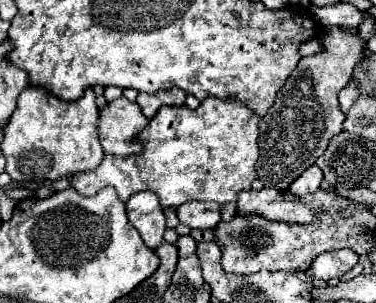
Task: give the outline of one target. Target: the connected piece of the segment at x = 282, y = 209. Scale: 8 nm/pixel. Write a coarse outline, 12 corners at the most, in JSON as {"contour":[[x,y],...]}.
{"contour":[[278,189],[242,191],[238,215],[312,223],[316,213]]}

